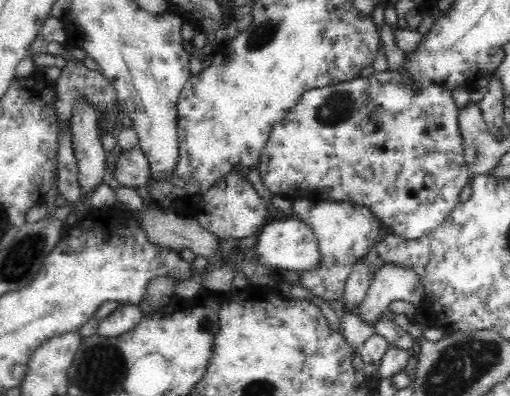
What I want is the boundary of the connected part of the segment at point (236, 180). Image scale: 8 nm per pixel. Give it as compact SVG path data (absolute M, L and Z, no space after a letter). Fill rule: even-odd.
M230 171L229 175L222 177L219 185L203 195L199 203L199 223L209 233L219 240L236 238L244 239L258 233L261 227L272 219L270 207L264 198L258 194L246 176L238 171Z

